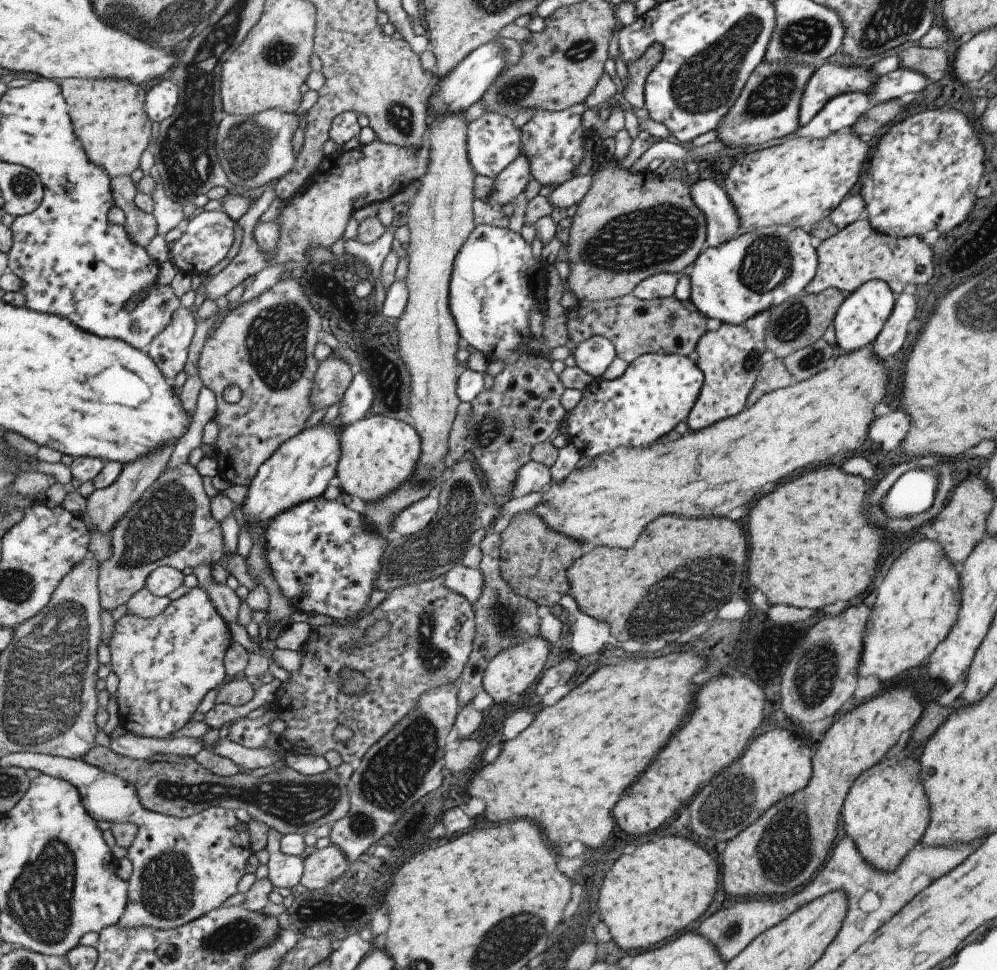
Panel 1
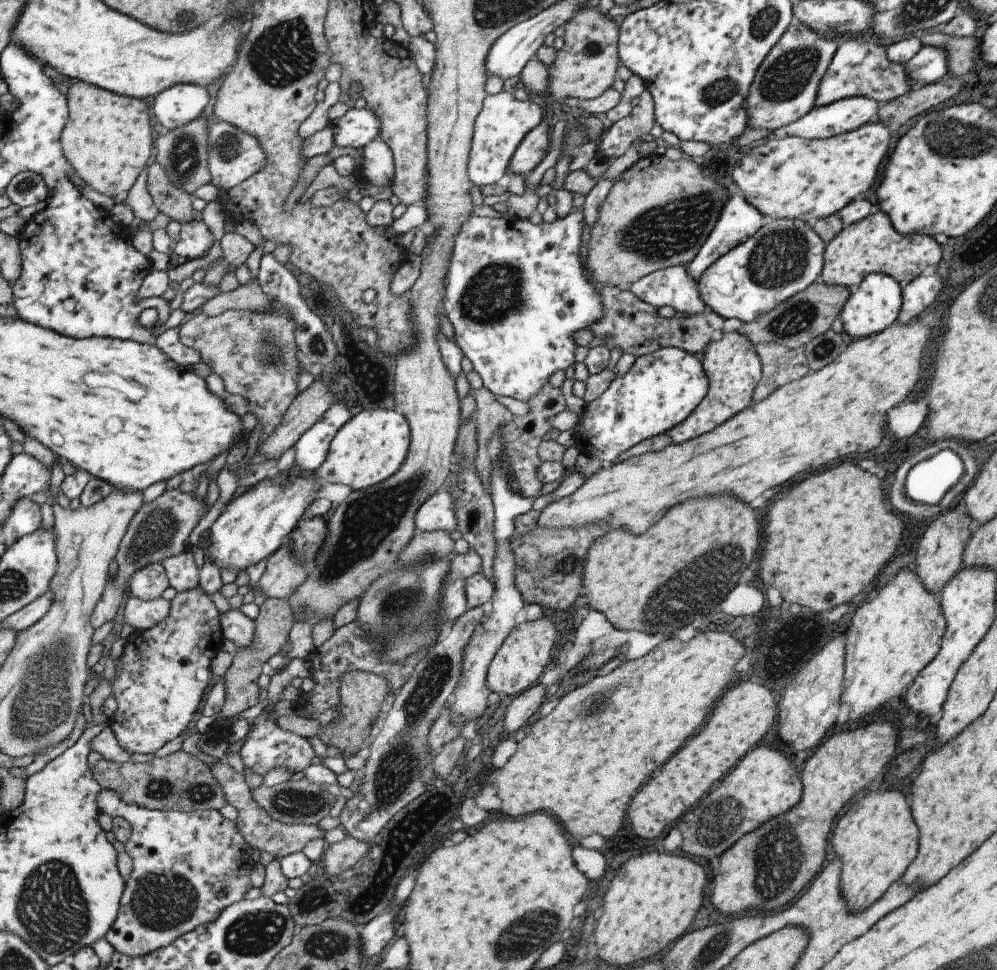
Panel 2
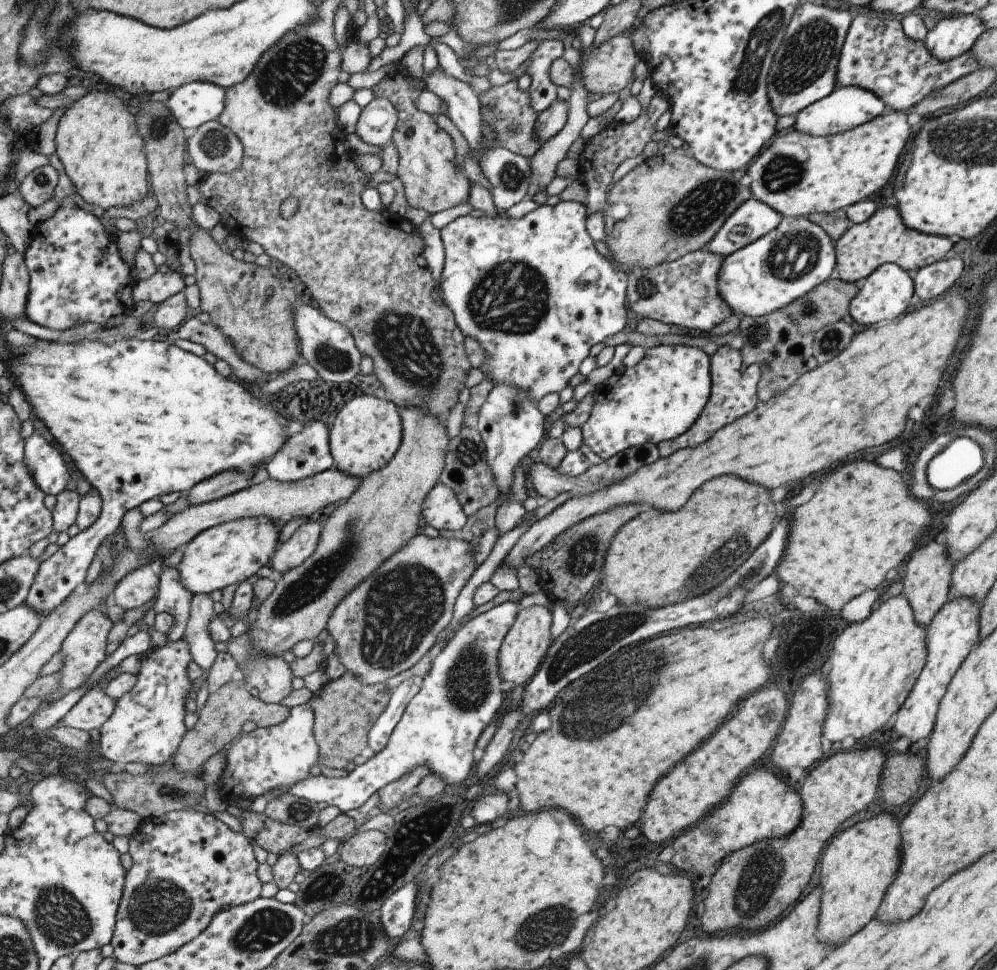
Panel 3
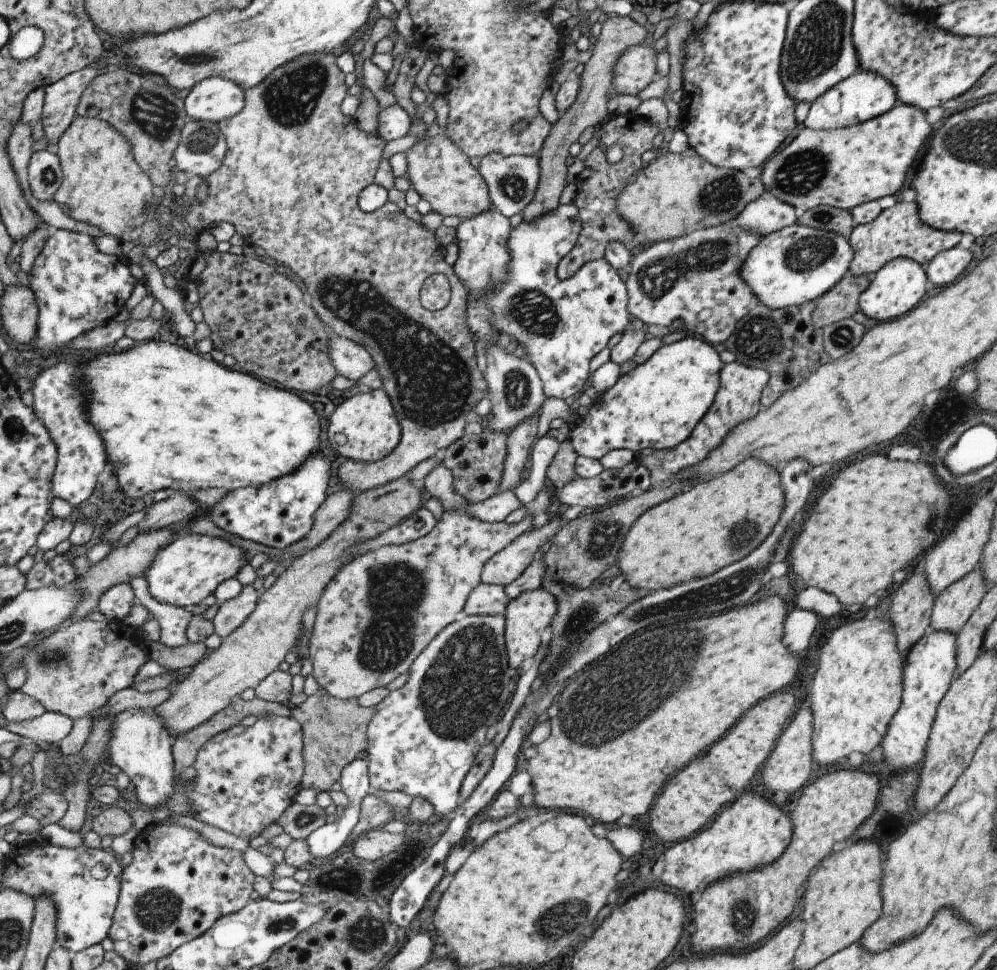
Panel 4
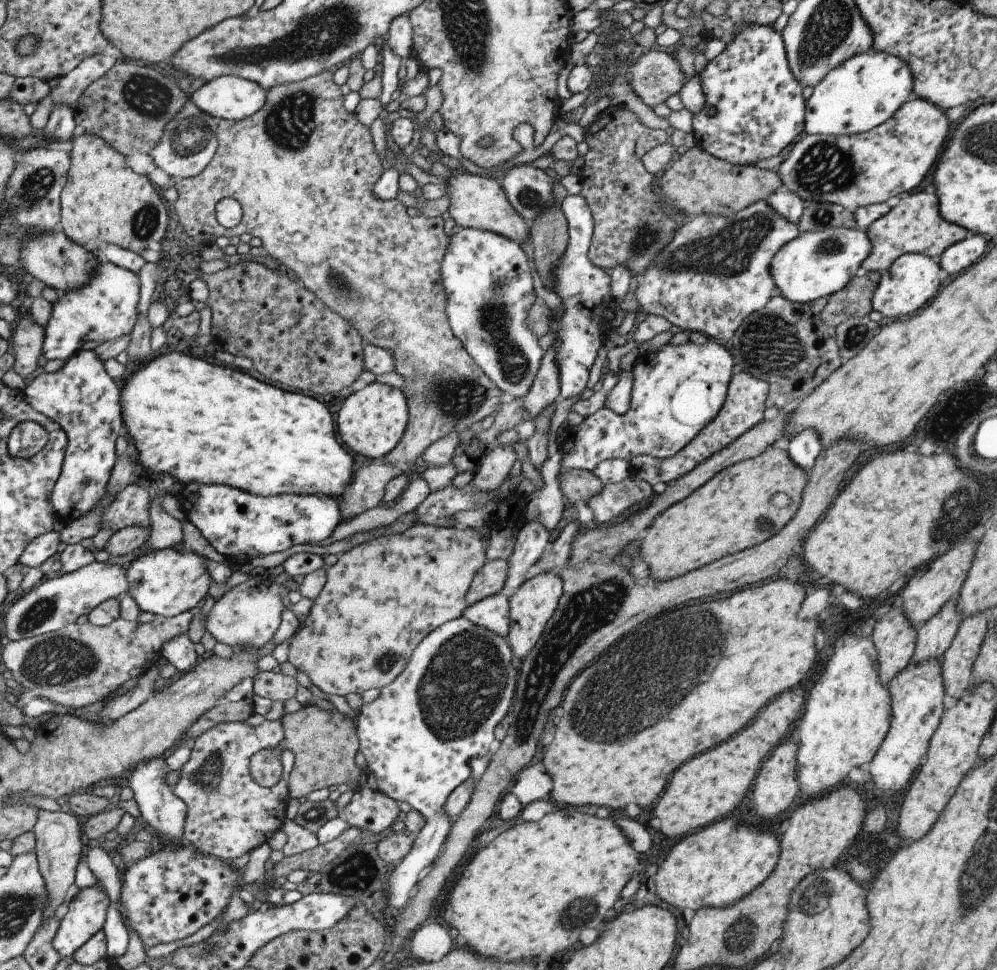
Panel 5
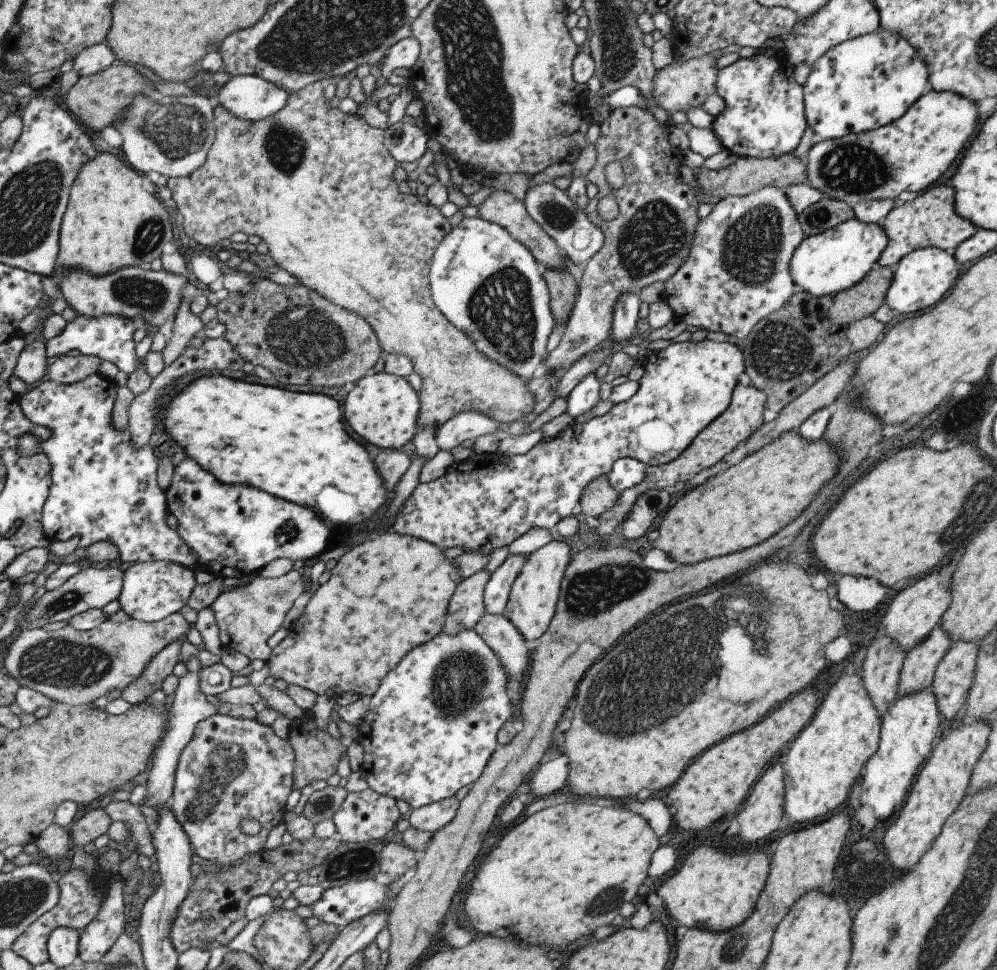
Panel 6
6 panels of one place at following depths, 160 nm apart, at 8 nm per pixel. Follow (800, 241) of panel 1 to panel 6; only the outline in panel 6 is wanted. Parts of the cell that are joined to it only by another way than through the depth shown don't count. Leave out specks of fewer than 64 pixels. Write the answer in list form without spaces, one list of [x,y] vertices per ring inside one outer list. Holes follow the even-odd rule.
[[[849,219],[822,233],[804,237],[788,262],[790,277],[798,290],[814,297],[835,296],[853,286],[877,264],[878,254],[887,244],[880,225]]]

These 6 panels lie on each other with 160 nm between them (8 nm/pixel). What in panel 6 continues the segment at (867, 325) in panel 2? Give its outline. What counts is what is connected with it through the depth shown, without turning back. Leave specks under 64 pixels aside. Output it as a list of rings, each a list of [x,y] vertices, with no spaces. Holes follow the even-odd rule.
[[[935,247],[915,249],[904,254],[893,266],[892,279],[884,294],[884,304],[898,314],[915,314],[939,302],[959,276],[954,256]]]

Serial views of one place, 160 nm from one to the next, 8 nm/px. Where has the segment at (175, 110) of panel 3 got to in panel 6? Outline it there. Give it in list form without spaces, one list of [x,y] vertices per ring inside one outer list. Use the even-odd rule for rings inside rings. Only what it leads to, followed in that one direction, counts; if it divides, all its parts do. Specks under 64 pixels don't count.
[[[235,74],[220,85],[214,100],[235,118],[258,121],[282,109],[288,94],[258,76]]]

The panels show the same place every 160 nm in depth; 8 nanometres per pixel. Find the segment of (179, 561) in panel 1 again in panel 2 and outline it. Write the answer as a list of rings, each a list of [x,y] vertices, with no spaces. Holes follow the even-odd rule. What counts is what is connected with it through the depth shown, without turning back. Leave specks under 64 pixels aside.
[[[177,487],[161,491],[155,500],[143,503],[121,542],[118,556],[115,558],[118,563],[116,575],[108,581],[106,592],[103,593],[102,600],[95,607],[91,619],[95,628],[103,626],[105,622],[113,620],[119,614],[119,608],[123,604],[123,594],[125,594],[123,587],[127,584],[130,586],[131,579],[136,573],[146,566],[160,563],[164,558],[185,551],[189,532],[195,528],[195,524],[205,512],[205,504],[199,500],[199,497],[191,496],[190,492],[181,492]]]

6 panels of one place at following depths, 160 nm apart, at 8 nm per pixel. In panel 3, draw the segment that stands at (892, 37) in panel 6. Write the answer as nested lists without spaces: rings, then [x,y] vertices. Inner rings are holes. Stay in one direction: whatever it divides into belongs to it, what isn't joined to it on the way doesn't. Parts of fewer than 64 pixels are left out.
[[[839,87],[831,91],[825,98],[812,102],[803,110],[800,110],[794,116],[792,129],[807,136],[824,137],[834,135],[866,123],[868,120],[880,115],[883,108],[885,108],[884,102],[871,91],[859,87]]]

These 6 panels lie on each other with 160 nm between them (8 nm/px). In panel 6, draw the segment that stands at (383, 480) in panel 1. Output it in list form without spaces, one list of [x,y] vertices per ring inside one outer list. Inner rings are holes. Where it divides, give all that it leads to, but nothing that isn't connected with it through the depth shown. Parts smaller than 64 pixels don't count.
[[[367,373],[347,392],[343,404],[343,422],[361,440],[381,449],[408,448],[416,431],[420,402],[418,394],[401,377],[380,373]]]

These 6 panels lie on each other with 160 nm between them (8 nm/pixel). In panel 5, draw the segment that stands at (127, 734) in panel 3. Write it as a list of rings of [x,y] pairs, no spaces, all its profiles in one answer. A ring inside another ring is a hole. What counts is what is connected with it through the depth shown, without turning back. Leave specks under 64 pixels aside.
[[[163,757],[143,761],[142,765],[131,769],[129,786],[134,792],[134,799],[138,803],[142,818],[151,825],[158,834],[155,844],[181,845],[184,842],[183,828],[186,818],[186,803],[178,795],[171,792],[165,784],[165,760]]]

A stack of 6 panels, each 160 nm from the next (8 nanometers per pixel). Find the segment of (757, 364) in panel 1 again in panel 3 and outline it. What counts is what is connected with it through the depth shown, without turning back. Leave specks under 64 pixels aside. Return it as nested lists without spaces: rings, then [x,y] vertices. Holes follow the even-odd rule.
[[[728,344],[717,347],[713,354],[708,357],[710,368],[710,396],[696,418],[697,422],[683,434],[668,441],[658,442],[656,444],[659,457],[669,456],[679,448],[687,448],[687,446],[695,446],[699,442],[705,442],[717,428],[735,420],[737,416],[743,416],[745,412],[749,412],[755,408],[759,401],[756,395],[756,386],[760,379],[760,370],[754,363],[744,365],[742,356],[738,350],[731,349]]]

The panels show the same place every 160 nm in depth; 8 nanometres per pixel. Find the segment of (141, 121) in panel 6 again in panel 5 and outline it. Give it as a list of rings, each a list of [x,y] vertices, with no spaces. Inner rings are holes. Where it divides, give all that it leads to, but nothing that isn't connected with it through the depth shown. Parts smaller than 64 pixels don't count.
[[[187,100],[183,108],[165,125],[159,144],[149,154],[155,166],[169,176],[177,177],[177,179],[194,177],[201,173],[210,164],[215,152],[217,152],[218,121]]]

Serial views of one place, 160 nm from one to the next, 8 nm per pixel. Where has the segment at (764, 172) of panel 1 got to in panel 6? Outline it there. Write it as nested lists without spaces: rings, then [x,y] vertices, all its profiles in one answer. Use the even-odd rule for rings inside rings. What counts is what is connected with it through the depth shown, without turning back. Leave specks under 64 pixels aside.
[[[929,90],[925,94],[919,96],[919,98],[917,98],[917,100],[915,100],[915,102],[913,102],[913,104],[911,104],[911,106],[909,106],[909,108],[907,108],[907,110],[893,122],[888,122],[886,125],[877,127],[876,129],[869,129],[862,133],[845,134],[845,136],[841,136],[836,139],[816,141],[816,143],[809,148],[806,157],[801,158],[802,165],[803,160],[806,162],[806,182],[810,187],[813,187],[815,190],[818,190],[823,194],[823,196],[843,201],[851,207],[854,204],[863,201],[872,201],[877,199],[889,199],[893,201],[893,199],[897,198],[903,190],[907,190],[907,192],[917,192],[919,194],[925,189],[931,187],[931,184],[933,184],[937,178],[941,178],[941,174],[951,166],[951,162],[961,154],[961,151],[965,150],[968,142],[970,141],[969,136],[976,132],[976,118],[977,114],[975,114],[975,106],[973,106],[972,101],[961,98],[959,95],[953,94],[949,91],[936,93],[935,91]]]

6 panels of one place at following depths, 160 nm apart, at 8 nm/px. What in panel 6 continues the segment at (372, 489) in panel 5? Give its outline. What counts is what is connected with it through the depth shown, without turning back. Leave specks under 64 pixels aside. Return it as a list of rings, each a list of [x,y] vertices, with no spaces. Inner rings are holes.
[[[408,448],[381,449],[381,452],[372,460],[375,470],[382,476],[382,485],[387,491],[395,488],[395,484],[407,470],[410,461],[411,453]]]

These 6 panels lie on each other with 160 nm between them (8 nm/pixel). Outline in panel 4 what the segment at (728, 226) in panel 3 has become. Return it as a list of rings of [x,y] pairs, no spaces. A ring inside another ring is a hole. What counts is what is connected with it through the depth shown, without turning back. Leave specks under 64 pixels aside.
[[[765,191],[759,198],[745,205],[733,220],[747,233],[766,235],[795,223],[796,216],[792,206],[778,201]]]

